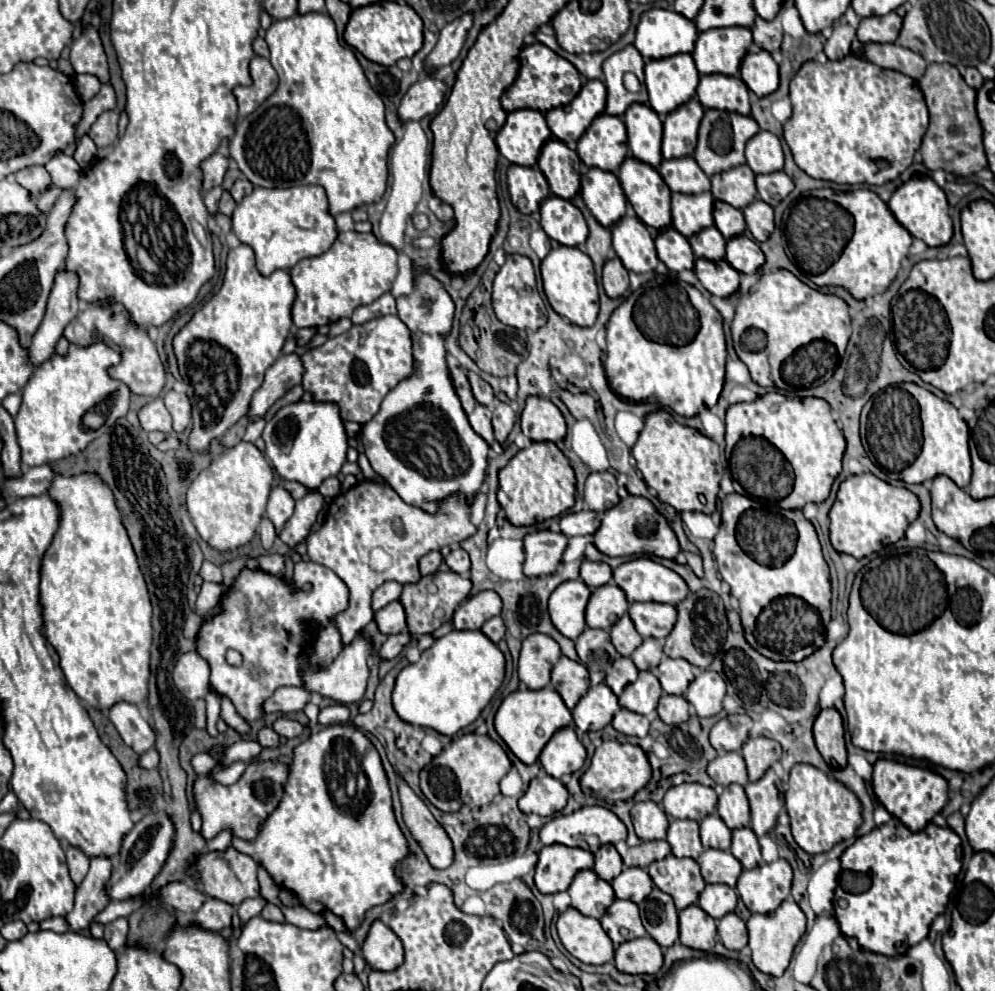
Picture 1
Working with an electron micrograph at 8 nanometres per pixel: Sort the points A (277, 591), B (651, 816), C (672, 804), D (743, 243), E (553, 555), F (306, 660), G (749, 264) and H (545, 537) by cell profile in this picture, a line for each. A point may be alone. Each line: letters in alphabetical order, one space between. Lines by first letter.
A F
B
C
D G
E H

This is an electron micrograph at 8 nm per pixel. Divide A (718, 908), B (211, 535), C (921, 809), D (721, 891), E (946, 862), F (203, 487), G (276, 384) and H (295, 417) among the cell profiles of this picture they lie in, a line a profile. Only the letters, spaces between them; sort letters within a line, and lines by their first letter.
A D
B F
C
E
G
H

